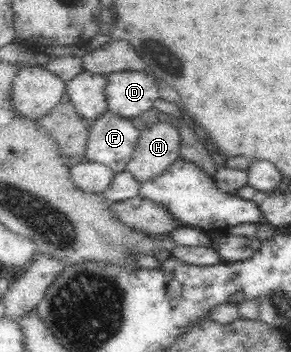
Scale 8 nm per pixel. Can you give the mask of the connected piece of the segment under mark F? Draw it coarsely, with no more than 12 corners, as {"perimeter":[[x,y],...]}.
{"perimeter":[[107,111],[89,126],[84,158],[120,174],[140,133]]}

